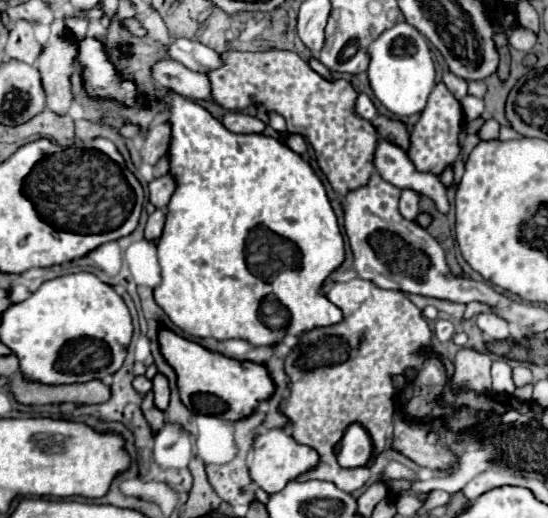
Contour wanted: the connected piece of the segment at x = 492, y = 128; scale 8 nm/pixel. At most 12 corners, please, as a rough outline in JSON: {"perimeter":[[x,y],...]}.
{"perimeter":[[487,120],[479,130],[481,140],[499,136],[499,122]]}

